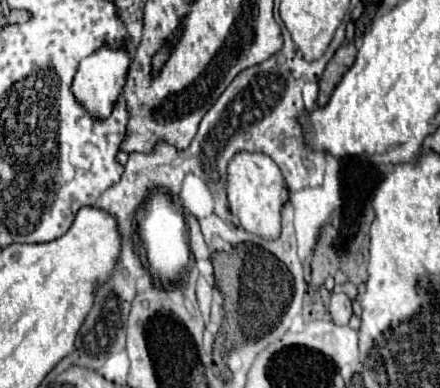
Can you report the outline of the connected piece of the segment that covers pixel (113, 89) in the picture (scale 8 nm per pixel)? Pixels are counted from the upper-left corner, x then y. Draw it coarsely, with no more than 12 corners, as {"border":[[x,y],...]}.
{"border":[[103,44],[83,58],[71,82],[95,120],[111,116],[131,56]]}

